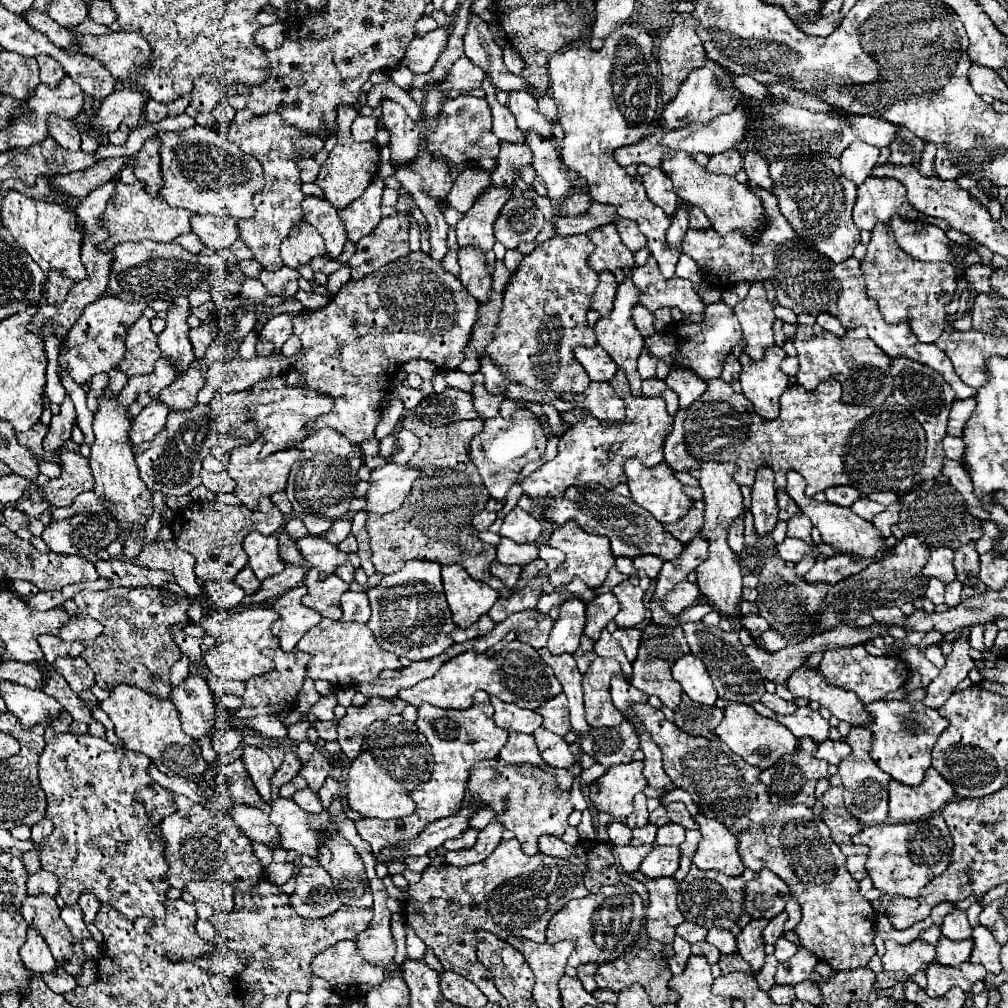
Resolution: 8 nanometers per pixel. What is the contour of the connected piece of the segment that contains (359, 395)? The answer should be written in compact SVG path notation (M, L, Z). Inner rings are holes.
M419 250L419 252L411 252L409 256L403 256L401 260L395 260L395 262L385 264L385 266L379 268L377 272L371 272L369 276L365 276L363 280L349 280L347 284L341 286L341 290L329 300L329 304L327 304L325 308L321 308L321 310L317 310L317 312L301 312L301 314L297 314L297 316L293 318L293 332L299 336L299 340L301 340L303 348L305 348L305 358L297 360L297 362L293 364L293 368L305 374L305 380L303 380L305 386L315 388L315 390L319 388L319 390L323 390L323 392L327 392L327 394L339 398L339 402L333 406L333 410L331 410L329 414L319 416L319 418L313 420L309 426L311 426L313 430L319 430L319 428L329 426L329 428L341 432L343 436L347 436L353 444L361 444L363 440L373 438L373 436L375 436L375 426L377 426L379 420L381 420L379 392L387 392L387 390L389 390L389 386L391 386L391 382L393 382L393 378L389 378L389 376L395 374L395 370L397 370L401 364L405 364L405 362L409 362L409 360L415 360L415 358L429 360L429 362L433 362L435 366L439 366L441 370L445 371L458 368L458 365L464 359L464 350L469 346L473 326L475 326L477 320L479 320L479 312L477 312L477 310L479 310L479 302L477 302L469 292L465 292L465 286L459 282L459 278L455 278L451 272L447 272L439 262L431 260L429 254L425 254L425 252Z

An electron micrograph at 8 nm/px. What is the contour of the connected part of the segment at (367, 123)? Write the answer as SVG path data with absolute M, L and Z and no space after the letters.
M357 114L353 126L351 126L351 134L357 142L367 142L367 140L373 140L375 132L377 132L377 118L371 114L371 116L363 116L363 114Z

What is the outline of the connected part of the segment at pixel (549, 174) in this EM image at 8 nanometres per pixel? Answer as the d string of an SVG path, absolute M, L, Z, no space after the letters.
M529 134L527 142L533 152L533 168L545 180L545 186L549 190L547 194L549 200L555 206L561 204L561 200L565 200L565 196L571 194L571 180L567 178L569 172L565 164L561 164L561 156L555 144L551 144L549 140L537 134Z

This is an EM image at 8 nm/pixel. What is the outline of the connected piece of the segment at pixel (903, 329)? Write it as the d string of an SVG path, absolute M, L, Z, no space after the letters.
M749 184L749 190L761 198L761 204L765 204L765 232L757 236L757 240L745 240L741 232L729 232L725 238L715 234L713 228L705 230L687 230L681 250L691 256L697 266L701 268L703 278L713 286L721 288L731 282L755 282L755 280L769 280L777 292L777 302L781 306L791 308L795 314L809 312L813 316L821 312L829 312L831 316L839 318L845 330L855 330L857 326L865 326L869 330L869 338L889 356L907 356L911 360L917 360L921 364L931 366L933 370L941 372L943 378L953 386L957 392L957 398L971 398L977 394L977 390L969 388L959 380L955 374L951 360L943 350L939 350L935 344L925 344L919 342L913 330L909 328L909 322L901 324L885 324L879 310L877 302L867 296L867 286L865 286L865 276L861 270L861 262L857 258L849 258L841 264L831 262L827 256L821 256L819 252L813 252L801 236L797 236L791 228L791 224L781 216L777 198L773 192L765 192L765 188L753 188Z

